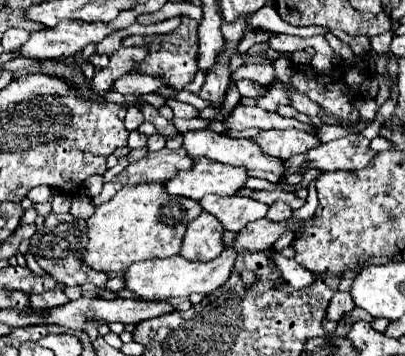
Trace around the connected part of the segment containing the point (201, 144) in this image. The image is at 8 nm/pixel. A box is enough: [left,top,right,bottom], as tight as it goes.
[183,131,287,177]

